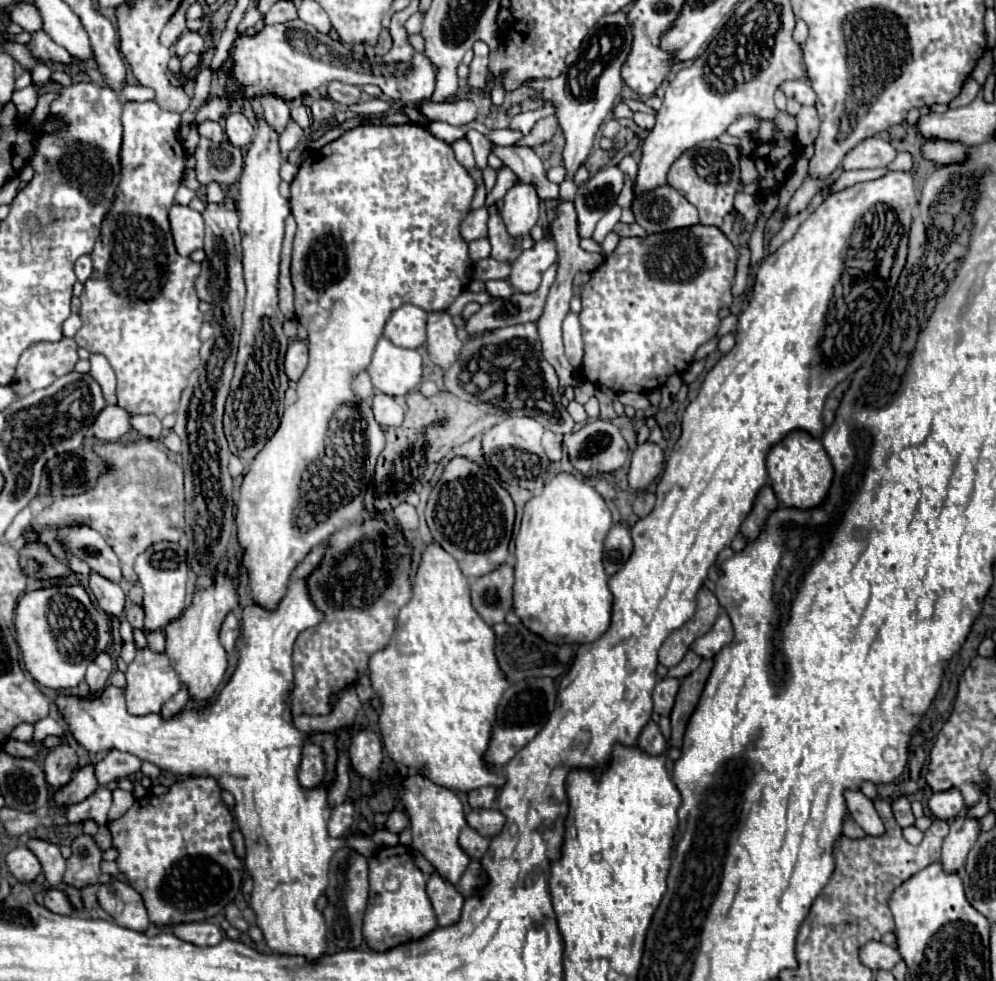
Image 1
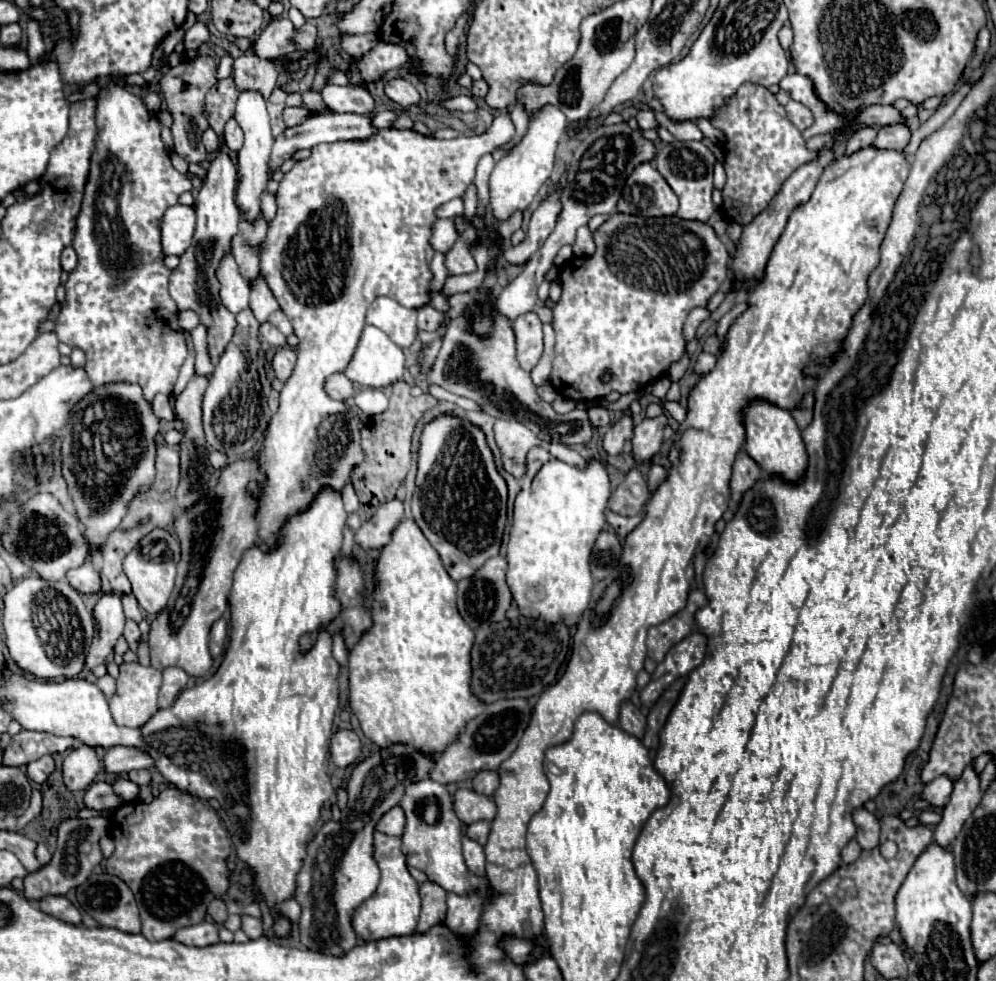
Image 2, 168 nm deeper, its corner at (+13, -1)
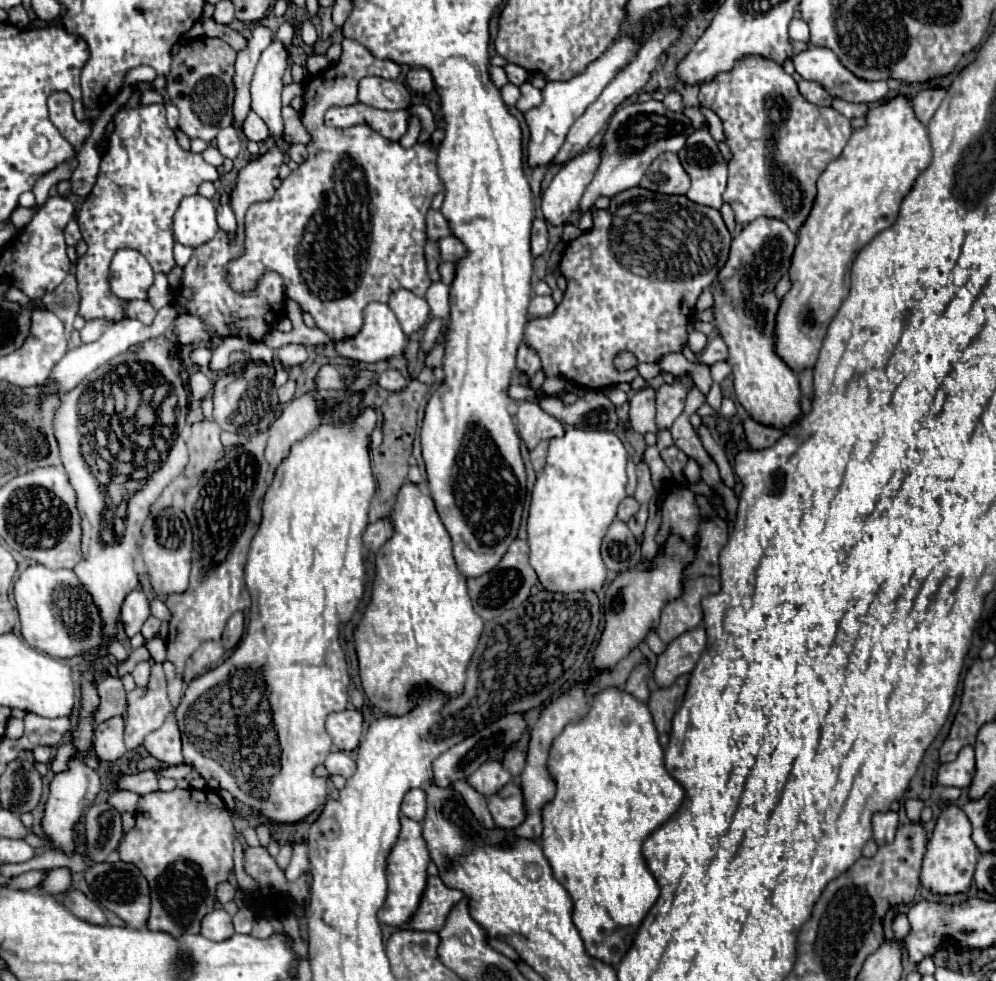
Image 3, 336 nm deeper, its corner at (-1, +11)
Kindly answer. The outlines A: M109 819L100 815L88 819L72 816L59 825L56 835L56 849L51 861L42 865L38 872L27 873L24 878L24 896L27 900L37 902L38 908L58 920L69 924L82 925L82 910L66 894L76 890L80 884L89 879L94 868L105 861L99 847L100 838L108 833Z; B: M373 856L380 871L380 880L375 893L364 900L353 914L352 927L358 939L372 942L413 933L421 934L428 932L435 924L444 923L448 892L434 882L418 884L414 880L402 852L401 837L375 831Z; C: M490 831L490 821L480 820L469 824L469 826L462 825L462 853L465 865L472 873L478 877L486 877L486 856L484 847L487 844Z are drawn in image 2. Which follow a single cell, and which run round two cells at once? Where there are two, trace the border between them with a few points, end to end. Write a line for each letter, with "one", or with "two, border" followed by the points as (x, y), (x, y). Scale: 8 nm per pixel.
A: two, border (64, 895), (45, 895), (37, 902)
B: two, border (420, 884), (418, 886), (420, 905), (415, 926), (416, 932)
C: two, border (466, 826), (465, 834), (483, 847)

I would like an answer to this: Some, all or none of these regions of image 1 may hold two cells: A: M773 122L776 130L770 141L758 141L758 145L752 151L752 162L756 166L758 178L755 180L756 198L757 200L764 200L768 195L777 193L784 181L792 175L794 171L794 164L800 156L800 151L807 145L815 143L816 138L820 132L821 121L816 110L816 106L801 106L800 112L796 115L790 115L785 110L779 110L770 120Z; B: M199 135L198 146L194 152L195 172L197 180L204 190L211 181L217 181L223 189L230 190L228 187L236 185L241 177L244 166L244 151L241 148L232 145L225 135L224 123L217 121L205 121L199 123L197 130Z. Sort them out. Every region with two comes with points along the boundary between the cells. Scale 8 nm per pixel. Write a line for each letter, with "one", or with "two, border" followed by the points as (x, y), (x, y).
A: two, border (795, 115), (796, 142), (802, 148)
B: two, border (199, 136), (205, 136), (216, 142), (226, 140)

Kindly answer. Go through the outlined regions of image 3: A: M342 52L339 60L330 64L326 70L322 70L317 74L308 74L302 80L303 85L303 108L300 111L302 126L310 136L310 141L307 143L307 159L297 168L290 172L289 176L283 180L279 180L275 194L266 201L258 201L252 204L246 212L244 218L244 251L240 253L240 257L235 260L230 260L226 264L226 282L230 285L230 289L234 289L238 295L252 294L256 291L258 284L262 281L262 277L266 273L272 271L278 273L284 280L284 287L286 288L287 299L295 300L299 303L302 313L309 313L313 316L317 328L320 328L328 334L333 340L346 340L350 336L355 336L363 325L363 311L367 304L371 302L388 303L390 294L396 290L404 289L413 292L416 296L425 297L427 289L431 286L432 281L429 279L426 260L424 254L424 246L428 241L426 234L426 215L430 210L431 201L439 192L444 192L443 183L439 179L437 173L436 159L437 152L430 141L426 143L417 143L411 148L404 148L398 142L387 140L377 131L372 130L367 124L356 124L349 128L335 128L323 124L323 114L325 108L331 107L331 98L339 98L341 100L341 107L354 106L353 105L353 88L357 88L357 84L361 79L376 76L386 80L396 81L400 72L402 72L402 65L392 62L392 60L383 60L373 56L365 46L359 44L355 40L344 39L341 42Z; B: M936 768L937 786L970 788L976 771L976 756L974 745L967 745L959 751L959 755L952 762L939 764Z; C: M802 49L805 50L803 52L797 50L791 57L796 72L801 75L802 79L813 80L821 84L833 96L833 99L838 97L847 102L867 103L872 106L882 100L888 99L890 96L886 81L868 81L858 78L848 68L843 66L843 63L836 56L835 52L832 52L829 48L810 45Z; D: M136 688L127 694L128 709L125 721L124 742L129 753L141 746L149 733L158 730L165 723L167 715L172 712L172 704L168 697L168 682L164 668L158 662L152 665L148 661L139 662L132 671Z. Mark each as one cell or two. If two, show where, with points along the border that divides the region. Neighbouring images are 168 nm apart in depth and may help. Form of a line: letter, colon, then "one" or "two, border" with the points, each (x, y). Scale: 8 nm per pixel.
A: one
B: one
C: one
D: two, border (151, 665), (146, 684), (136, 687)

